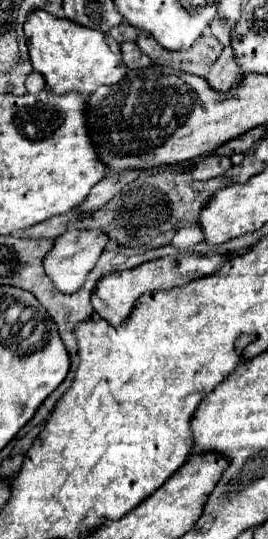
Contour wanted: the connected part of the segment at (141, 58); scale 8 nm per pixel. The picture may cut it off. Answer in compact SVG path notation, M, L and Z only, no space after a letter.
M133 42L121 44L121 52L123 52L123 62L125 62L125 66L131 68L131 70L153 64L153 60L149 60L149 56L145 56L145 54L137 48L137 44L133 44Z

